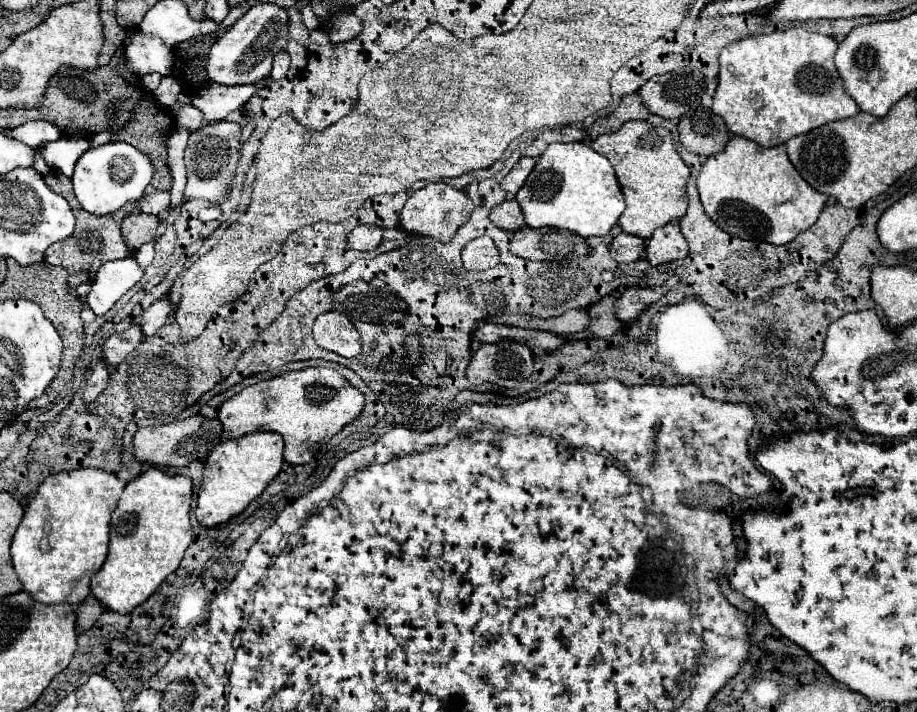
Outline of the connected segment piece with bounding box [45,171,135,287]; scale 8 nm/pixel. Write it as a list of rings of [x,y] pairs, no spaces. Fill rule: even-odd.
[[[51,171],[49,175],[45,175],[45,183],[47,183],[47,187],[49,187],[51,191],[63,195],[63,197],[69,201],[69,205],[73,205],[73,213],[75,213],[75,217],[77,217],[77,225],[75,225],[73,235],[67,237],[67,239],[63,239],[63,241],[59,241],[59,243],[55,243],[55,245],[51,245],[51,247],[47,249],[47,253],[45,253],[45,261],[47,261],[47,263],[59,265],[59,267],[67,269],[67,273],[69,273],[69,283],[71,283],[73,287],[77,287],[77,285],[81,285],[81,283],[91,283],[93,277],[95,277],[95,273],[97,273],[97,269],[99,269],[103,263],[113,261],[113,259],[121,259],[121,257],[127,257],[127,255],[129,255],[129,249],[127,249],[127,245],[125,245],[125,241],[123,241],[123,237],[121,237],[119,225],[121,225],[121,221],[129,215],[129,211],[133,211],[133,207],[135,207],[133,203],[123,205],[123,209],[119,209],[119,211],[115,211],[115,213],[97,217],[97,215],[91,215],[91,213],[79,209],[79,201],[75,201],[75,195],[73,195],[71,179],[63,177],[63,173]]]

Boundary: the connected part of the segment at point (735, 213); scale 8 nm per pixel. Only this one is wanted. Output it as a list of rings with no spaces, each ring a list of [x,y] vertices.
[[[731,137],[727,143],[727,149],[711,155],[705,165],[701,167],[701,173],[697,177],[697,189],[701,195],[701,203],[705,207],[705,213],[729,235],[751,239],[751,241],[767,241],[771,245],[785,245],[791,243],[799,233],[807,231],[819,217],[821,209],[827,203],[827,195],[815,191],[799,173],[793,169],[785,145],[779,147],[761,147],[751,139],[745,137]]]

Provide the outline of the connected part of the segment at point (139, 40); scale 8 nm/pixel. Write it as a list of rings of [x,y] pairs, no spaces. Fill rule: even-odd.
[[[133,29],[125,43],[125,61],[127,67],[139,77],[149,73],[169,75],[173,67],[173,49],[159,37]]]

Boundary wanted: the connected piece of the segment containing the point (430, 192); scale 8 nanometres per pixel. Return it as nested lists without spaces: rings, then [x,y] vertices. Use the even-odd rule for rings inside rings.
[[[429,183],[427,187],[415,191],[411,195],[411,199],[405,203],[401,217],[399,217],[399,229],[403,229],[405,233],[411,233],[411,235],[431,237],[441,243],[447,243],[447,241],[451,241],[455,231],[465,221],[469,221],[471,211],[473,211],[473,203],[463,191],[453,189],[445,183]]]

